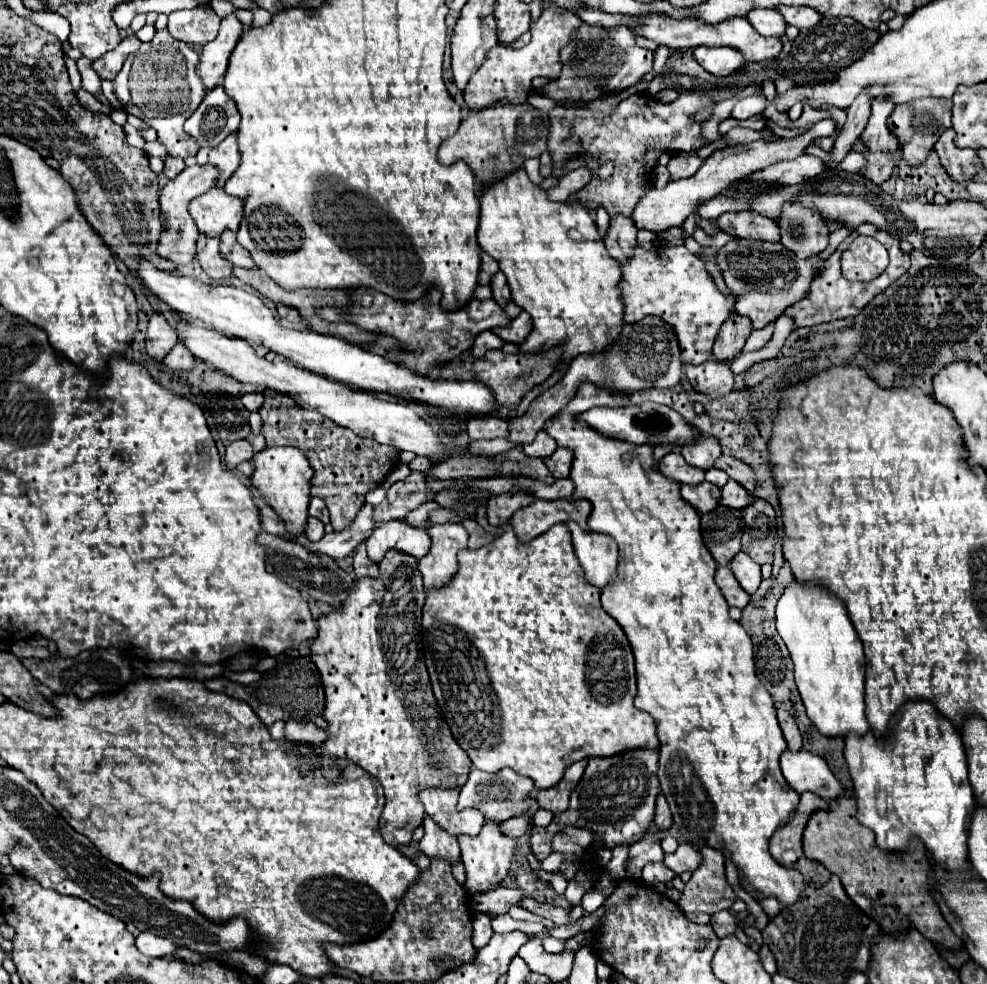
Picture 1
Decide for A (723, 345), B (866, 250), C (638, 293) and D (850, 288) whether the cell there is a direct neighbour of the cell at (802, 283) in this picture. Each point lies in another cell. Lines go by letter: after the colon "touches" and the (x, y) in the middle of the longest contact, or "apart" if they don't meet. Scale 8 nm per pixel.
A: touches (745, 316)
B: apart
C: touches (734, 301)
D: touches (808, 291)

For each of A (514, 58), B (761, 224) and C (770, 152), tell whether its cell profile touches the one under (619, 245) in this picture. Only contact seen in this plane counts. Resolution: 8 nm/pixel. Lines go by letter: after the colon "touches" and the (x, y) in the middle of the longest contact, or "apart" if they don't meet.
A: apart
B: apart
C: touches (634, 223)

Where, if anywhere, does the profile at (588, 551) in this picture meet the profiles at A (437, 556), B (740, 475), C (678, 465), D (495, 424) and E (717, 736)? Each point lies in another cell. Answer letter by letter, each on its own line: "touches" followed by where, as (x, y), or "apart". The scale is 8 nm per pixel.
A: apart
B: apart
C: apart
D: apart
E: touches (618, 552)

